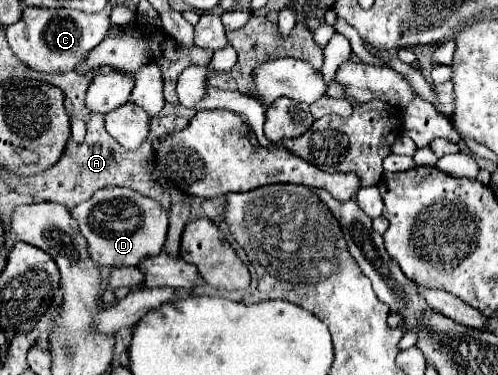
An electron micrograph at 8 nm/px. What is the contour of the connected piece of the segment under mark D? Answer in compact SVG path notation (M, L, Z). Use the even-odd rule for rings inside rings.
M107 186L69 210L87 240L89 258L99 266L137 266L145 256L161 252L167 236L167 210L131 188Z

